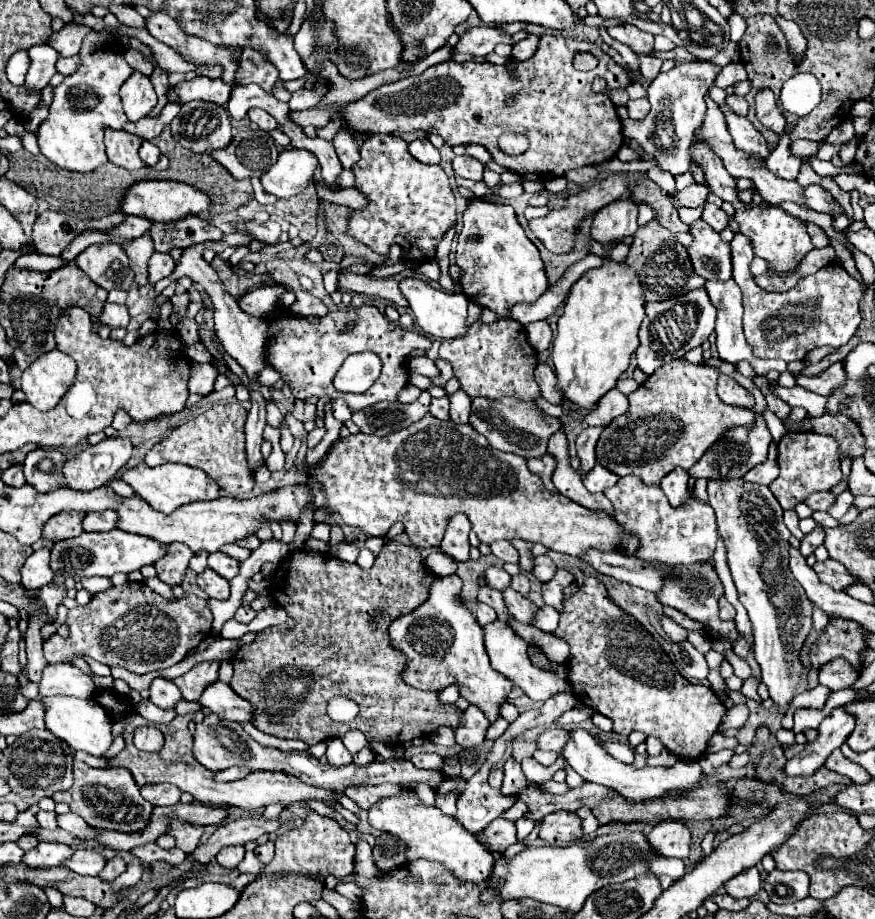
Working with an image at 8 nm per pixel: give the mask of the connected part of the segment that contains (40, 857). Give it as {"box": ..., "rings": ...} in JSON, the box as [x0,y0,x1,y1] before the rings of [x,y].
{"box":[23,842,74,868],"rings":[[[38,842],[36,848],[25,852],[23,863],[31,868],[61,865],[74,854],[74,848],[58,842]]]}

